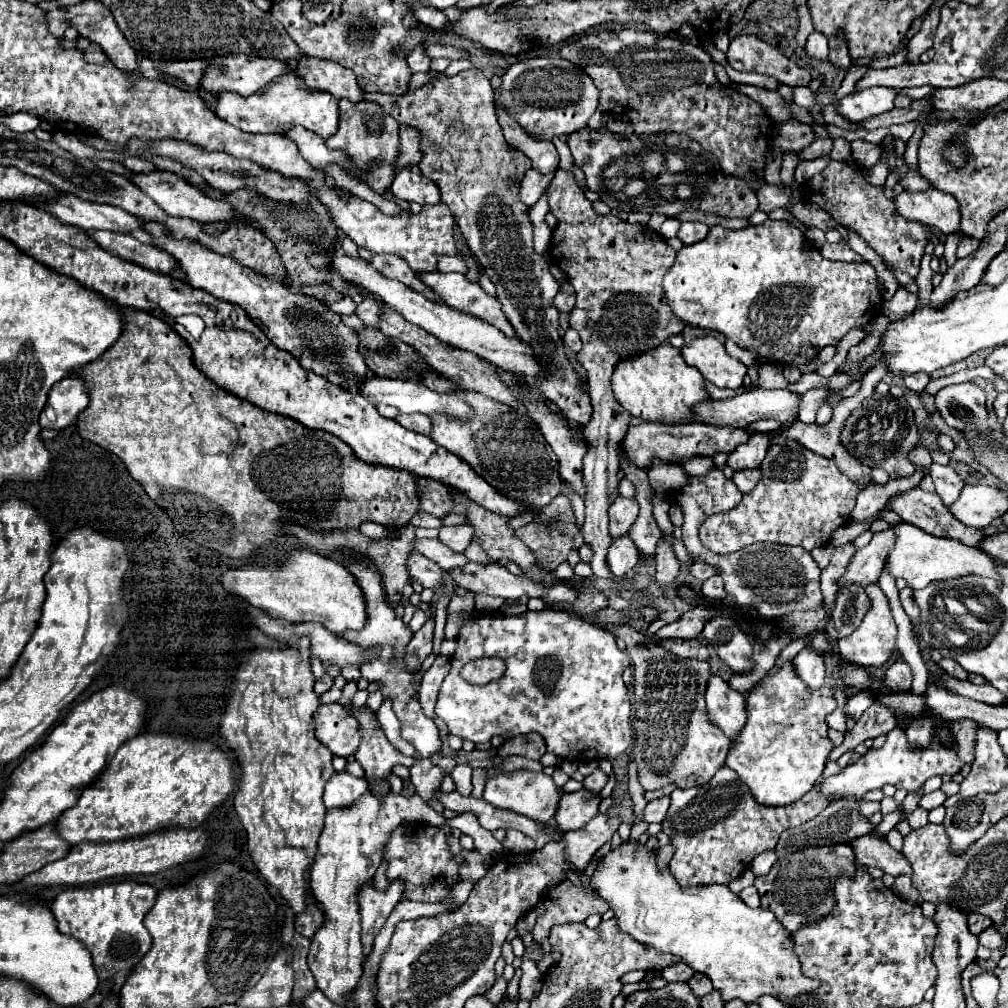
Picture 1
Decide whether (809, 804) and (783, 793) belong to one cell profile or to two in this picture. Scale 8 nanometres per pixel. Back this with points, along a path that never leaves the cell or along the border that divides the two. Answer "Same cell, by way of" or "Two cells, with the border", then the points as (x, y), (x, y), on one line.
Two cells, with the border (745, 783), (758, 803), (762, 805), (784, 806), (794, 801), (799, 801), (806, 795), (814, 787), (817, 778), (820, 778), (825, 768)

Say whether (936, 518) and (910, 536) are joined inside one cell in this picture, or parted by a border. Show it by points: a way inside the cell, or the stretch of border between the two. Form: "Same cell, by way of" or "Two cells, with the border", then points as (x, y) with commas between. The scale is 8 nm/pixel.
Two cells, with the border (903, 522), (916, 525), (917, 528), (923, 529), (926, 533), (930, 533), (930, 535), (957, 539), (964, 545), (980, 548)

